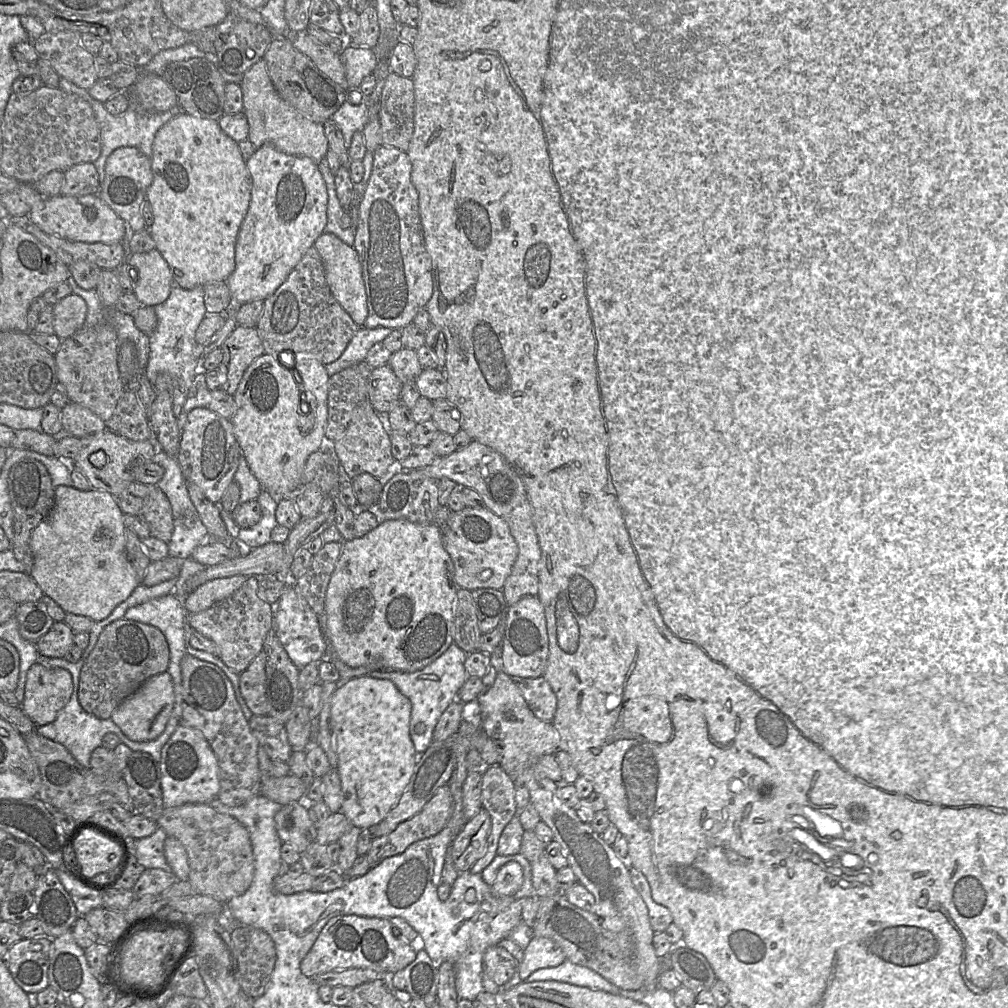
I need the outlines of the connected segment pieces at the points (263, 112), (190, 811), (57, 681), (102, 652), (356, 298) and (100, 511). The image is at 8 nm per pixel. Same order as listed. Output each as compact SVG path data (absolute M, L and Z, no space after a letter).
M264 59L259 60L243 74L240 86L244 104L242 112L249 124L248 139L256 150L264 143L269 143L283 153L309 157L316 163L326 157L329 145L323 124L306 119L281 98L273 86Z
M187 803L164 808L156 822L167 837L176 838L185 847L190 867L188 880L196 894L226 903L250 887L255 870L253 850L247 829L237 819L215 811L209 804Z
M35 663L28 671L23 712L39 726L53 722L73 693L72 675L59 667Z
M118 619L104 628L80 673L78 701L88 713L110 719L114 710L150 677L167 672L169 646L156 627Z
M322 233L314 242L325 268L325 277L330 291L353 321L364 327L368 316L366 288L362 276L362 265L353 246L349 246L332 233Z
M73 486L55 488L55 505L51 513L32 533L34 564L30 576L44 595L53 599L66 613L86 616L95 622L101 621L138 586L136 572L127 557L124 516L116 498L107 491L78 490Z

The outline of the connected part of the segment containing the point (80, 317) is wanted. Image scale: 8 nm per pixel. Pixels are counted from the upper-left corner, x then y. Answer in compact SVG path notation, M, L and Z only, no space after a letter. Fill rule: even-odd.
M74 293L69 294L53 305L54 334L61 340L73 336L84 327L86 316L85 300Z

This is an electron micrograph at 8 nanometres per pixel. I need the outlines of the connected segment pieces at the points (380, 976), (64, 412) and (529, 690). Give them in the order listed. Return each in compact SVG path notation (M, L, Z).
M349 968L344 970L334 970L331 972L318 974L312 979L319 987L337 986L355 988L363 983L375 980L384 980L388 983L390 974L377 972L371 969Z
M69 402L61 409L63 433L78 438L100 434L107 429L106 422L90 409Z
M543 676L515 680L533 714L544 722L552 722L557 708L557 697L548 681Z

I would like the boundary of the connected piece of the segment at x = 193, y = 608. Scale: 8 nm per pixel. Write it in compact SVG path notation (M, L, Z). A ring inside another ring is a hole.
M236 575L210 580L189 593L184 600L188 613L198 613L225 599L239 589L246 576Z

